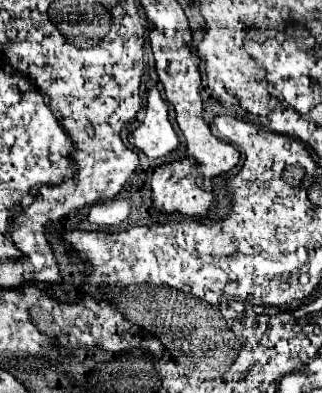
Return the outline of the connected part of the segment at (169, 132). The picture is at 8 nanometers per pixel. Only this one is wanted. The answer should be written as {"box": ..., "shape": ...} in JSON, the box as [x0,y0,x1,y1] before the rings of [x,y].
{"box":[131,88,179,160],"shape":[[[151,88],[147,96],[145,120],[131,134],[131,144],[151,160],[165,158],[179,146],[179,138],[169,122],[167,110],[167,102],[161,98],[159,90]]]}

